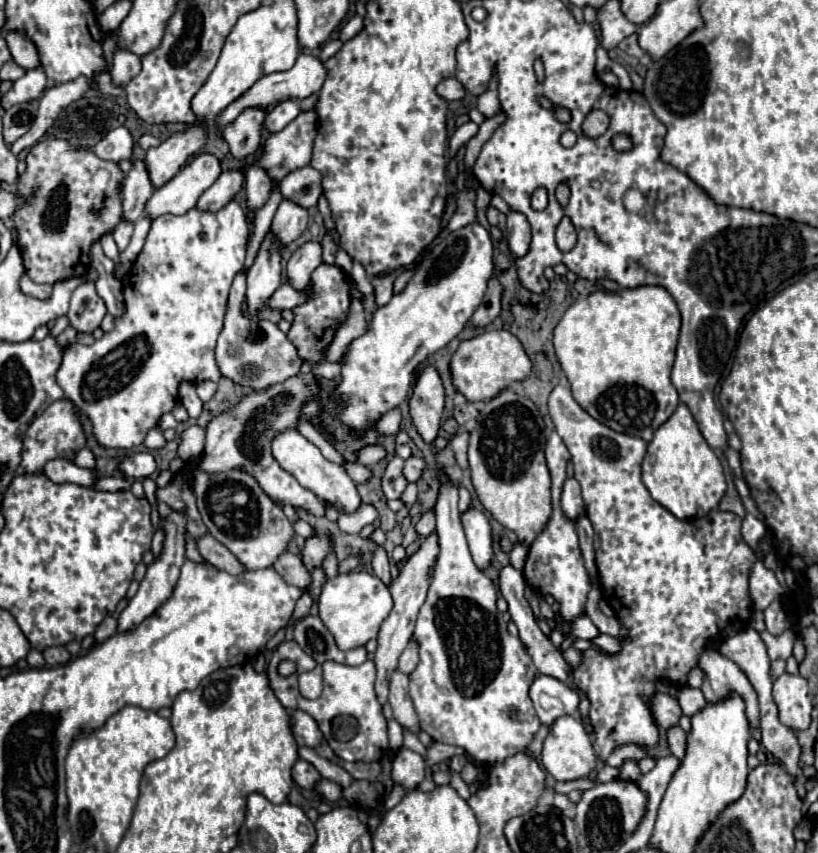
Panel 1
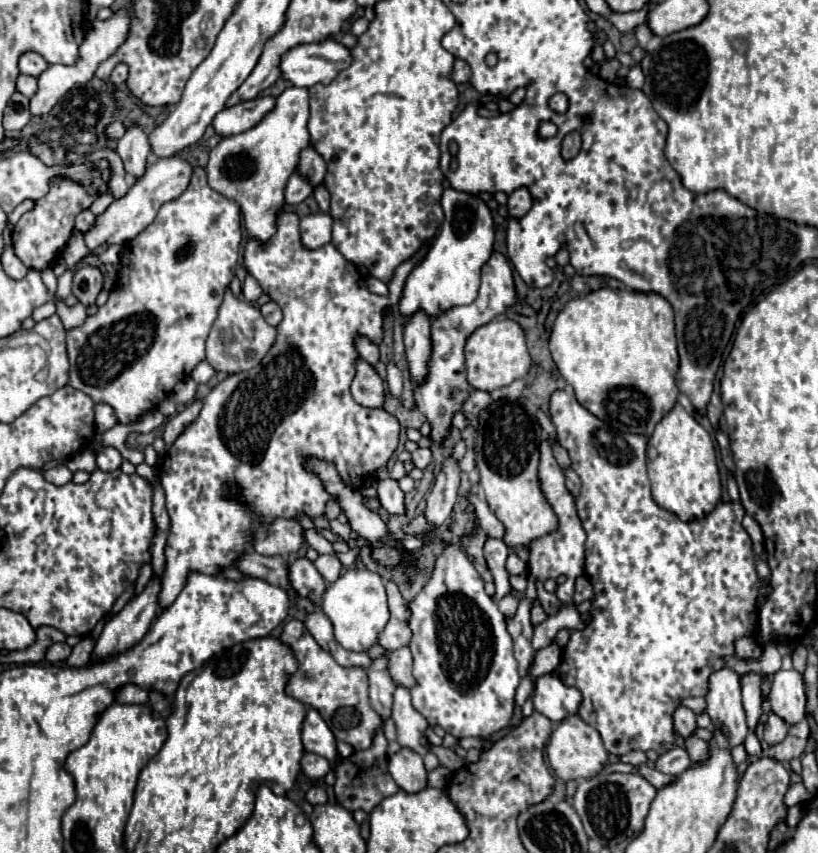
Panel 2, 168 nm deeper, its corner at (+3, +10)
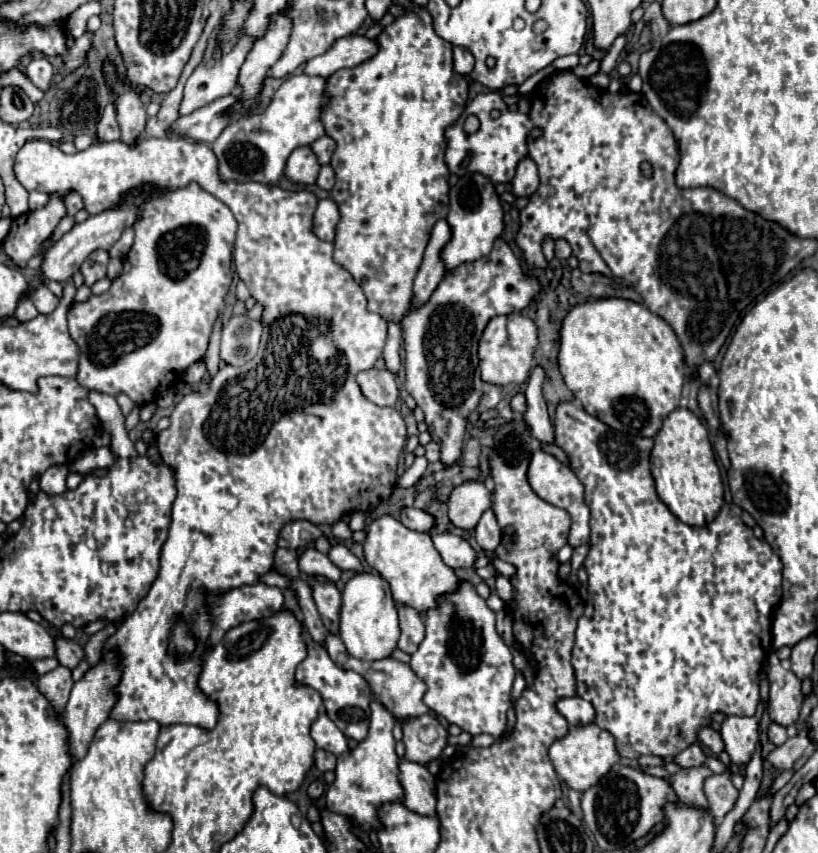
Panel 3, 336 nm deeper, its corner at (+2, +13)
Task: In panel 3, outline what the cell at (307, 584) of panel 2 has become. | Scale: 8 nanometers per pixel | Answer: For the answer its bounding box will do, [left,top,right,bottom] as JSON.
[310,580,342,634]

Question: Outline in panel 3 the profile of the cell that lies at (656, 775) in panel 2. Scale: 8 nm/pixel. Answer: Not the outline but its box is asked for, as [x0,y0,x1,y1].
[670,766,713,810]

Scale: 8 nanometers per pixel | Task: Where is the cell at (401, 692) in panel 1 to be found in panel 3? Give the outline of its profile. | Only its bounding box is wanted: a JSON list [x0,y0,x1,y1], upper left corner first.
[402,714,448,766]

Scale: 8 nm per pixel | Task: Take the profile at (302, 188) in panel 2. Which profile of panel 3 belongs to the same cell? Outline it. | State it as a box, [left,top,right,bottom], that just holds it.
[286,146,320,184]

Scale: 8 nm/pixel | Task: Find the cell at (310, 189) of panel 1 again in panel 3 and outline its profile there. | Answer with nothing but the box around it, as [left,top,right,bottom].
[312,136,336,164]

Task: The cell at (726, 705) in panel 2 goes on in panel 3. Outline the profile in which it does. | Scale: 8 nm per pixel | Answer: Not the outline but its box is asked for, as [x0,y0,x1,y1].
[720,704,764,766]

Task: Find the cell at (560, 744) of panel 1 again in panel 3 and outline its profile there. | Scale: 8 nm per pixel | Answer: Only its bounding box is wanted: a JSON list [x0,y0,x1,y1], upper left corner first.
[550,724,620,792]

